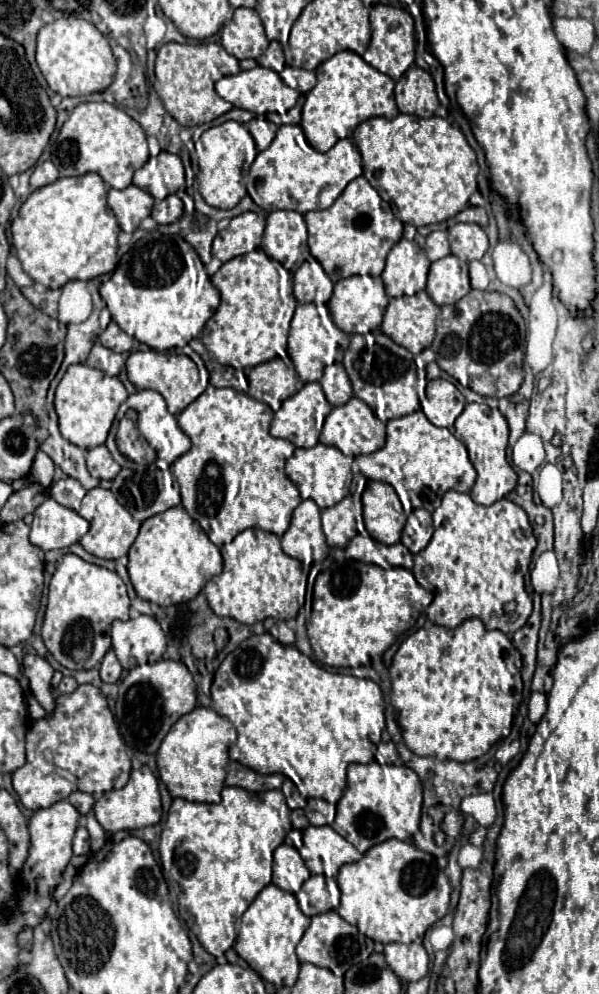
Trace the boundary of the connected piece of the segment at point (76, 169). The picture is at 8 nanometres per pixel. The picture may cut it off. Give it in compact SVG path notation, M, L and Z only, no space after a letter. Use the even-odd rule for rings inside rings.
M81 103L73 109L63 123L57 141L51 147L51 161L63 177L99 173L101 179L113 189L131 185L133 173L149 159L147 135L141 125L131 119L123 109L111 103Z

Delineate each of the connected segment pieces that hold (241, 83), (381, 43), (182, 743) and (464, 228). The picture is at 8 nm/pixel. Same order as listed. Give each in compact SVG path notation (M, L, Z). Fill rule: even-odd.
M255 67L255 69L249 69L249 71L241 71L237 75L227 75L223 79L219 79L215 83L215 89L217 93L229 101L233 107L239 107L239 109L245 109L245 111L251 111L255 115L264 115L266 113L276 112L278 114L285 114L287 109L291 109L295 103L297 103L297 97L299 97L299 91L287 87L281 77L273 71L273 69L267 69L267 67ZM281 103L285 109L279 109Z
M373 5L371 7L371 43L369 49L365 51L363 59L379 69L381 73L389 75L391 79L399 79L415 61L415 29L413 29L413 17L401 9L401 7L393 7L393 5Z
M195 707L191 713L183 715L163 739L157 751L157 771L161 781L167 785L173 797L181 797L187 801L201 801L201 803L217 803L221 801L221 789L225 785L225 765L229 761L229 747L235 743L237 731L233 729L227 717L221 717L209 707Z
M473 223L453 225L449 229L449 243L451 243L451 253L457 255L461 261L481 259L489 247L485 231Z

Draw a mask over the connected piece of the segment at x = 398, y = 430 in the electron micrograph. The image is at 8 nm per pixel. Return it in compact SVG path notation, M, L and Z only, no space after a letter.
M415 411L399 419L391 419L387 423L385 447L369 455L359 455L357 465L367 479L387 481L389 485L393 485L401 503L409 507L409 511L405 513L411 513L413 507L435 511L441 503L443 493L447 493L449 489L467 493L477 477L467 457L465 445L459 439L455 439L449 433L449 429L441 429L429 423L425 413L421 411Z

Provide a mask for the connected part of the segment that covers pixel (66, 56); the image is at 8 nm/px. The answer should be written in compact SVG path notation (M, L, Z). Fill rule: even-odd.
M67 17L45 25L37 35L37 65L49 87L61 97L89 95L107 89L115 77L115 57L107 37L89 21Z

